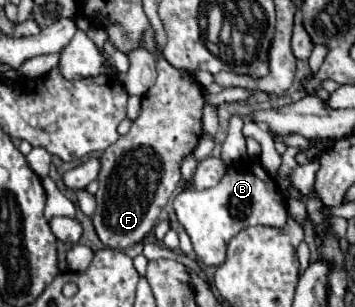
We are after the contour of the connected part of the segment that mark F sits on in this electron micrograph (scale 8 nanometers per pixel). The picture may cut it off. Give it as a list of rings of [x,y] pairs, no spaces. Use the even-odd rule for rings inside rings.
[[[165,59],[157,61],[157,81],[141,99],[141,113],[133,121],[131,131],[119,137],[111,147],[101,155],[101,173],[99,173],[99,191],[95,193],[97,211],[91,217],[97,235],[101,235],[103,245],[109,249],[127,249],[141,239],[145,239],[159,221],[161,211],[169,203],[169,197],[179,187],[181,181],[181,163],[193,153],[201,137],[201,119],[203,119],[203,95],[201,85],[185,69],[175,69]]]

